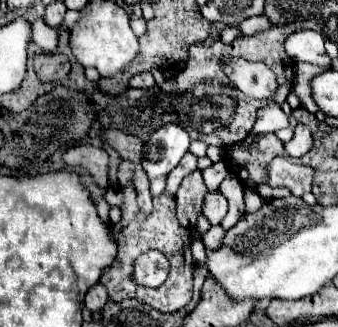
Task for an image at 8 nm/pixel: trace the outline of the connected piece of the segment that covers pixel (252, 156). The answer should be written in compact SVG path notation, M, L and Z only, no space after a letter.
M256 135L248 149L230 149L226 155L226 163L230 165L230 171L238 175L240 181L262 183L264 167L274 157L286 157L282 141L278 141L276 135Z

